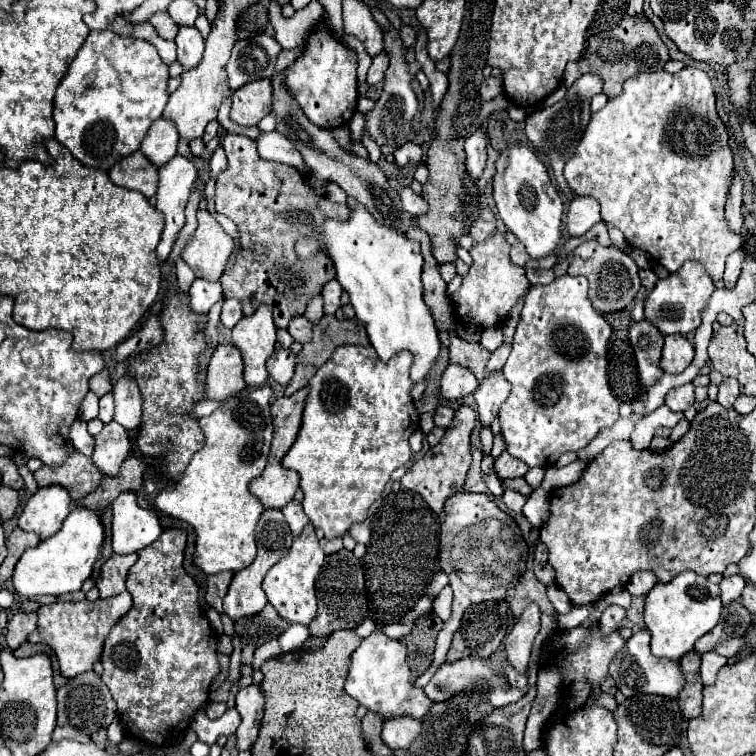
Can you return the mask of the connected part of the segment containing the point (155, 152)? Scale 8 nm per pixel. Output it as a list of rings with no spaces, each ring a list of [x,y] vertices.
[[[160,117],[150,125],[150,131],[146,133],[140,149],[156,167],[162,167],[162,163],[170,161],[176,155],[176,145],[178,145],[176,125],[170,119]]]

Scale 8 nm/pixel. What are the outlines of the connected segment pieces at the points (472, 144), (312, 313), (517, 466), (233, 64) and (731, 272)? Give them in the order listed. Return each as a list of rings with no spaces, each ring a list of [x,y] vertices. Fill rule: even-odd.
[[[478,129],[476,133],[472,133],[466,143],[466,169],[470,179],[478,179],[484,171],[486,165],[486,145],[488,145],[488,133],[484,129]]]
[[[320,295],[314,297],[314,299],[310,299],[304,317],[310,319],[312,323],[318,323],[318,321],[322,319],[322,315],[324,315],[324,307],[322,307],[322,305],[324,305],[324,303],[322,303],[322,297],[320,297]]]
[[[502,453],[502,457],[494,463],[496,473],[500,479],[514,479],[514,477],[524,477],[528,467],[526,463],[514,459],[510,453]]]
[[[266,33],[236,41],[230,63],[226,65],[232,91],[240,89],[244,83],[272,77],[280,51],[280,43]]]
[[[734,251],[728,255],[726,259],[726,273],[724,273],[724,283],[726,283],[726,289],[732,289],[738,281],[738,275],[740,275],[740,269],[742,269],[742,251]]]

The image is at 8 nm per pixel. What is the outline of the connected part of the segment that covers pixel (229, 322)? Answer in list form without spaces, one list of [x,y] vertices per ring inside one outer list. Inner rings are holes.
[[[234,297],[224,299],[224,307],[222,307],[220,321],[222,321],[226,327],[232,329],[240,319],[242,319],[242,307],[240,307],[240,301],[234,299]]]

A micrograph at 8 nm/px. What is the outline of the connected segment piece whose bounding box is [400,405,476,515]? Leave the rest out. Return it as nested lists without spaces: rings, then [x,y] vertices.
[[[464,405],[456,411],[452,423],[448,425],[442,441],[434,447],[430,447],[424,457],[420,461],[416,461],[400,479],[404,489],[416,491],[418,495],[422,495],[422,499],[428,503],[430,509],[438,511],[438,515],[444,513],[444,501],[448,497],[452,497],[454,493],[462,491],[464,481],[466,481],[466,473],[468,467],[472,463],[472,455],[470,455],[470,433],[476,425],[476,413],[472,407]]]

